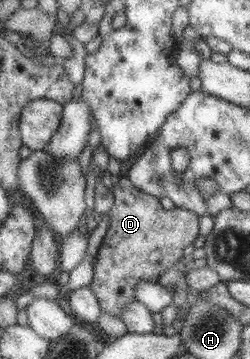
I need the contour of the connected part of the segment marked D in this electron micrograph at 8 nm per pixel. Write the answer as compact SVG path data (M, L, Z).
M122 176L113 183L111 192L113 193L113 204L107 211L107 233L95 253L93 278L88 286L97 297L100 311L120 318L125 303L130 303L135 299L135 285L139 281L158 282L159 275L162 275L168 267L172 267L183 257L182 249L190 245L198 235L199 215L179 207L164 210L158 198L140 191L128 181L126 176Z

